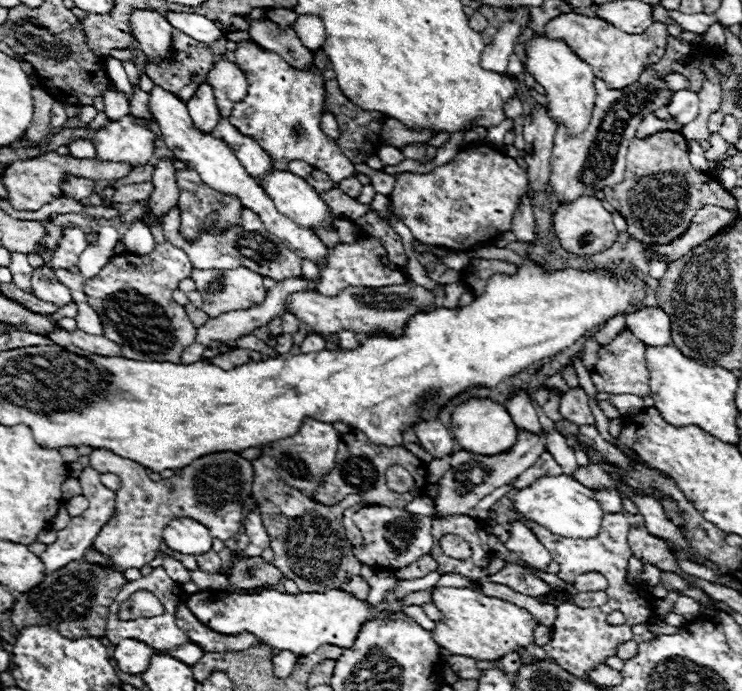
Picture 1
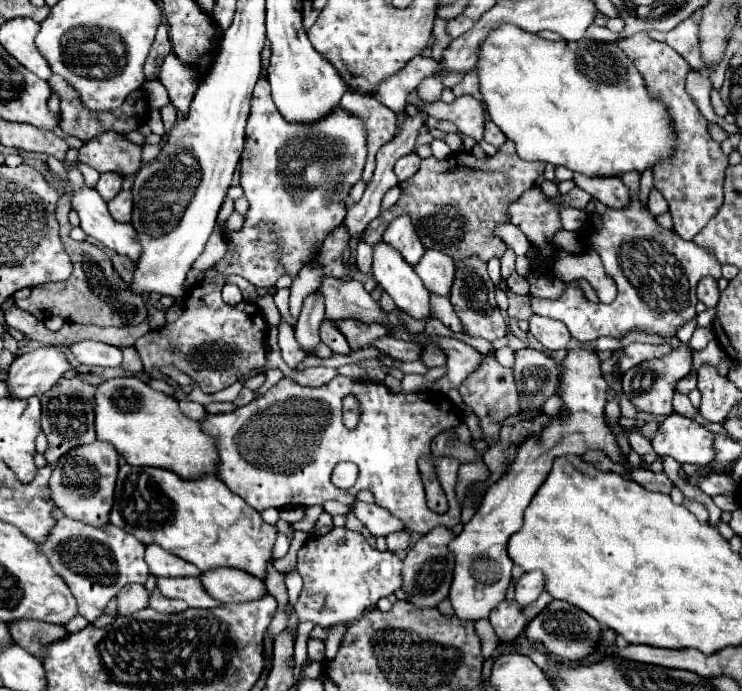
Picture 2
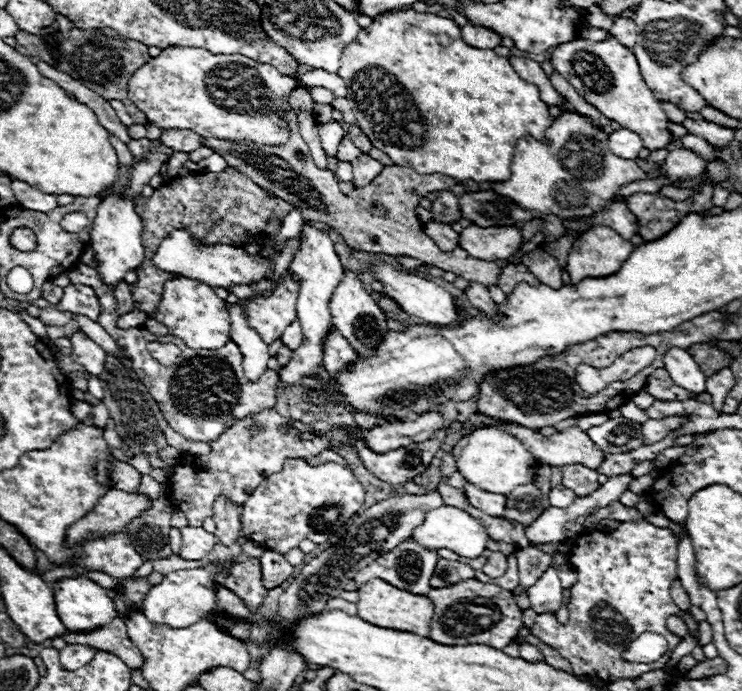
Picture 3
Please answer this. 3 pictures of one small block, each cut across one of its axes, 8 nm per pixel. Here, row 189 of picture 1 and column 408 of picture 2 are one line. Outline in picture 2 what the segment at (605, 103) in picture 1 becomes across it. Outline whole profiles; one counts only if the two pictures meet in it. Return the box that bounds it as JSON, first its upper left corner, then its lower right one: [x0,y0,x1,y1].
[402,526,454,608]

